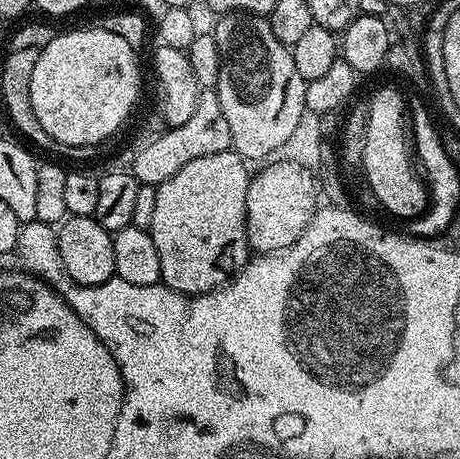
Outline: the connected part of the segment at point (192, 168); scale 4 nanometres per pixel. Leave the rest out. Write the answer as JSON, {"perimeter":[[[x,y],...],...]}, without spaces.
{"perimeter":[[[235,149],[214,153],[206,157],[194,157],[194,161],[190,161],[190,165],[182,165],[182,169],[178,169],[178,173],[174,173],[174,177],[170,177],[165,183],[161,183],[155,188],[156,196],[152,199],[152,226],[150,226],[150,232],[154,247],[158,251],[158,263],[161,266],[159,282],[163,283],[165,287],[174,289],[176,294],[195,297],[204,295],[207,291],[215,291],[216,288],[224,286],[248,262],[250,248],[248,245],[248,226],[246,226],[246,193],[248,192],[250,170],[248,171],[247,166],[249,167],[249,164],[244,156],[238,154]]]}

